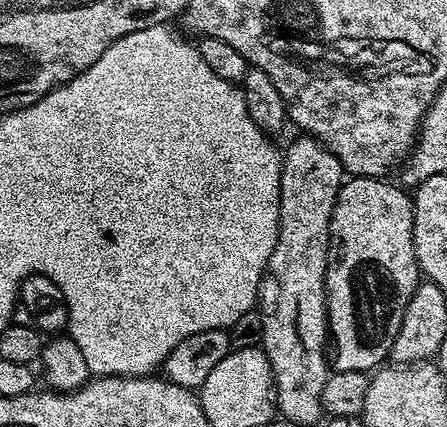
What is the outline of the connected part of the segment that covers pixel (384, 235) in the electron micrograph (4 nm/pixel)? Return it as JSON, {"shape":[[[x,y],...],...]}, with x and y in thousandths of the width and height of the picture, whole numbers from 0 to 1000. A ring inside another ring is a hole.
{"shape":[[[785,412],[758,443],[749,466],[749,489],[740,504],[740,564],[732,588],[732,773],[738,803],[745,808],[745,822],[736,834],[736,852],[754,871],[799,867],[801,871],[828,874],[859,850],[884,799],[888,752],[906,740],[906,717],[913,703],[924,698],[933,670],[942,663],[937,616],[924,585],[924,466],[908,438],[895,436],[890,429],[886,429],[888,433],[872,431],[870,424],[872,419],[843,412]]]}

